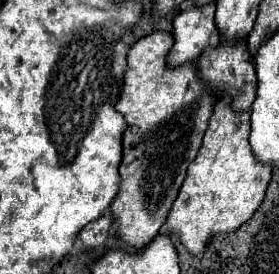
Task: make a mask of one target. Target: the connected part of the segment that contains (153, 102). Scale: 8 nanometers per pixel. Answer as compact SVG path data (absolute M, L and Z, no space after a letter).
M153 32L145 38L139 38L127 52L127 70L123 76L123 86L115 110L125 116L127 130L121 138L123 142L123 160L119 164L119 194L109 206L109 214L117 224L117 238L121 238L133 250L143 250L157 236L159 228L165 224L167 214L177 198L177 192L185 180L189 162L197 156L201 148L201 138L207 130L207 122L213 112L213 98L205 94L205 86L197 82L193 74L193 62L183 64L181 68L167 68L165 56L173 46L173 36L169 32Z

